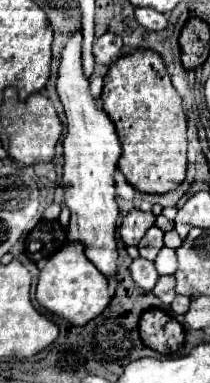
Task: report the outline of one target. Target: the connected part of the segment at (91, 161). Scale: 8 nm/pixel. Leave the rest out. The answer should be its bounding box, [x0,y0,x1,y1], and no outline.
[56,31,122,277]

